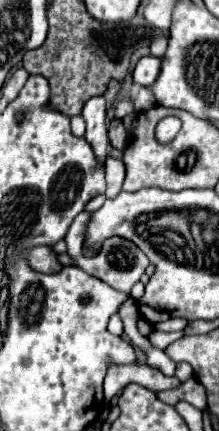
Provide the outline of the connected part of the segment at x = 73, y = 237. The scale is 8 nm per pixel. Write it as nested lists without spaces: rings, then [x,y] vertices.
[[[82,211],[80,215],[76,215],[76,219],[72,221],[72,225],[70,225],[70,229],[68,229],[68,233],[66,233],[66,237],[64,237],[64,241],[66,241],[66,245],[68,245],[68,255],[72,257],[72,265],[74,267],[80,267],[82,271],[86,271],[88,275],[92,275],[92,277],[98,277],[98,279],[102,279],[104,283],[108,283],[110,287],[114,287],[114,289],[118,289],[118,291],[130,291],[132,289],[132,285],[142,277],[142,273],[146,271],[146,267],[148,267],[148,257],[132,243],[132,241],[126,241],[126,239],[120,239],[120,237],[110,237],[106,243],[104,243],[104,247],[102,247],[102,251],[96,255],[96,257],[84,257],[82,255],[82,237],[84,237],[84,225],[88,223],[88,213],[86,211]]]

